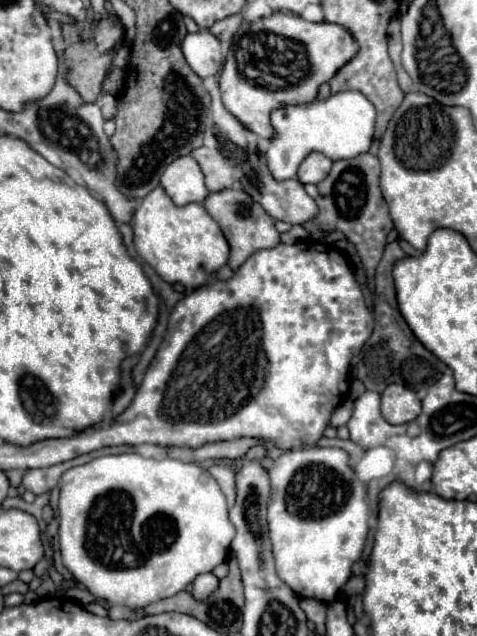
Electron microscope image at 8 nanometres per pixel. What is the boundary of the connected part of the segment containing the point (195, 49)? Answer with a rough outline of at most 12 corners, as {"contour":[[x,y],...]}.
{"contour":[[199,31],[183,39],[183,55],[201,77],[223,69],[221,43]]}

